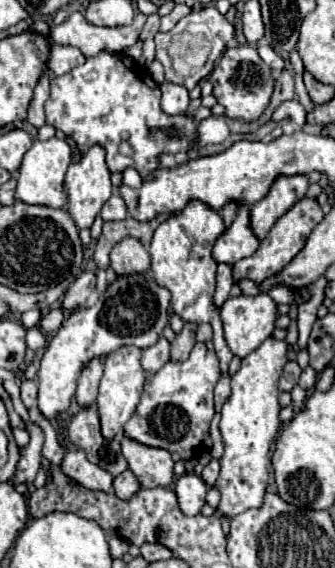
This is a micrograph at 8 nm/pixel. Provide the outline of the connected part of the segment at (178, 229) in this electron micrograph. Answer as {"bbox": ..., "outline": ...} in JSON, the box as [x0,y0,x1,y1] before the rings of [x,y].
{"bbox":[150,200,232,372],"outline":[[[190,200],[184,210],[172,214],[162,222],[152,238],[150,256],[152,256],[152,276],[158,284],[166,286],[172,294],[172,308],[186,322],[210,322],[214,330],[212,342],[216,356],[220,358],[222,372],[228,370],[232,352],[226,344],[222,332],[220,310],[214,304],[216,290],[216,262],[212,258],[214,240],[224,232],[224,220],[218,210],[210,208],[200,200]]]}

